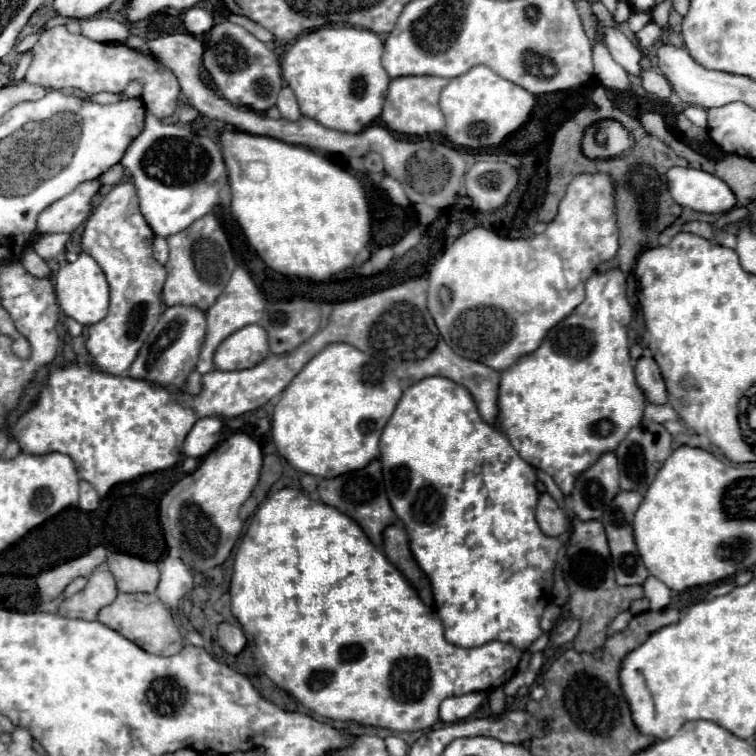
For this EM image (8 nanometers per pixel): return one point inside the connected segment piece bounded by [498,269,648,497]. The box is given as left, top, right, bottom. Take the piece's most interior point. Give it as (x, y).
(562, 406)

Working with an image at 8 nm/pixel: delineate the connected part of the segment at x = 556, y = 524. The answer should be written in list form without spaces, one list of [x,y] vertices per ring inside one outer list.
[[[542,493],[538,499],[536,521],[546,535],[556,537],[566,531],[566,513],[558,507],[558,503],[548,493]]]

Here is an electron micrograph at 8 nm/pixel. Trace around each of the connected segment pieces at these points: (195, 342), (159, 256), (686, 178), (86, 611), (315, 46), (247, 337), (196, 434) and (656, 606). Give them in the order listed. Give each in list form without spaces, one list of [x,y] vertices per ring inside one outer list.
[[[174,305],[168,307],[152,333],[148,335],[146,343],[142,345],[138,357],[128,369],[128,377],[132,379],[146,379],[160,387],[180,389],[186,383],[186,377],[194,371],[200,355],[200,347],[204,343],[206,333],[206,313],[196,307]]]
[[[156,237],[154,239],[154,257],[162,265],[168,261],[168,243],[166,243],[164,237]]]
[[[672,167],[668,173],[672,199],[700,213],[726,213],[736,205],[730,187],[712,173],[694,167]]]
[[[98,569],[90,575],[86,587],[60,605],[60,615],[78,617],[86,621],[98,619],[98,611],[116,599],[116,581],[108,569]]]
[[[322,27],[312,33],[298,37],[282,59],[282,77],[288,87],[292,87],[302,115],[316,119],[328,129],[344,131],[344,133],[358,133],[366,125],[370,125],[382,111],[384,97],[386,97],[386,71],[380,63],[384,43],[374,31],[360,29],[360,27]]]
[[[248,325],[232,333],[228,339],[224,339],[224,343],[220,343],[214,355],[214,365],[220,371],[248,369],[268,355],[268,333],[262,325]]]
[[[202,417],[194,423],[184,439],[182,451],[186,457],[204,457],[220,441],[222,421],[218,417]]]
[[[656,577],[646,579],[644,595],[648,597],[650,609],[654,609],[654,611],[660,611],[670,605],[670,589],[664,583],[660,583],[660,579],[656,579]]]

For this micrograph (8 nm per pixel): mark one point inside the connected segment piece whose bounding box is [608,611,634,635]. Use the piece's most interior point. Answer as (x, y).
(623, 619)

